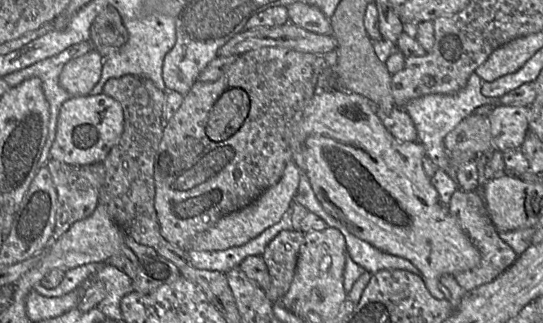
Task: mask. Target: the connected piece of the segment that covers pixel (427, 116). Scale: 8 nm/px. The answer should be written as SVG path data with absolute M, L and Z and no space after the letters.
M472 74L465 88L455 94L430 94L407 102L404 109L411 116L418 132L420 141L426 152L426 157L431 159L440 169L445 170L456 181L457 170L450 166L449 152L445 149L444 138L460 122L472 115L477 108L485 105L497 107L501 105L499 98L486 97L481 93L481 85L484 81Z

